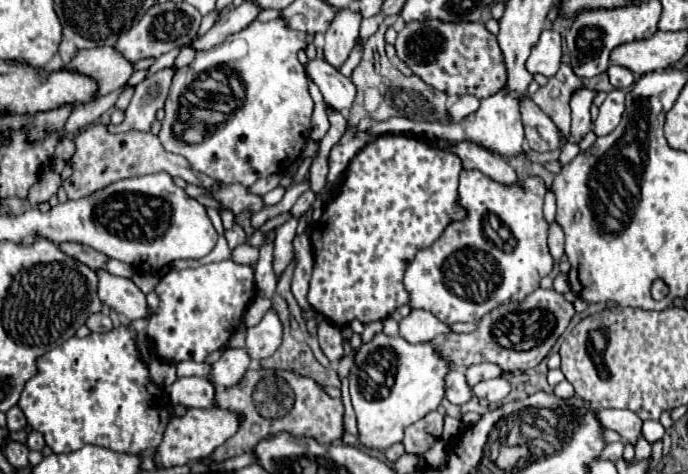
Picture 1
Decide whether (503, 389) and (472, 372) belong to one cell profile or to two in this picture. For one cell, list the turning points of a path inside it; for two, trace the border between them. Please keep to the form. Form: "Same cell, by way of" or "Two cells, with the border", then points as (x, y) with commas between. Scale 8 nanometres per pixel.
Two cells, with the border (472, 389), (473, 386), (476, 386), (477, 384), (479, 384), (479, 382), (482, 382), (483, 380), (490, 380), (493, 378), (501, 377)

